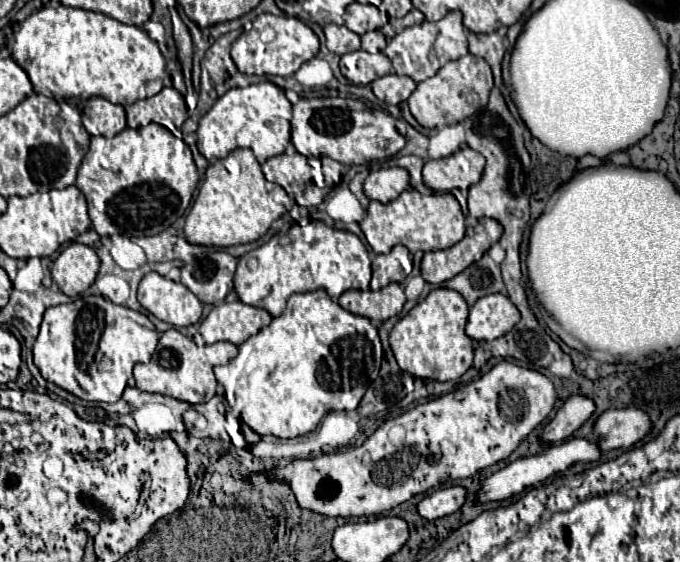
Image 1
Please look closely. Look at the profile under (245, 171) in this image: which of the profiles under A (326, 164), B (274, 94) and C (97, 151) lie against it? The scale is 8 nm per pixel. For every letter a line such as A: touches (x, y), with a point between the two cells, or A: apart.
A: touches (277, 184)
B: touches (240, 147)
C: touches (193, 198)

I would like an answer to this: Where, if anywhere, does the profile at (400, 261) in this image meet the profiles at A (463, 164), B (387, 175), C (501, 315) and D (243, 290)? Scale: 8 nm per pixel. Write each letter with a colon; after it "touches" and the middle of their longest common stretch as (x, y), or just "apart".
A: apart
B: apart
C: apart
D: touches (370, 274)

